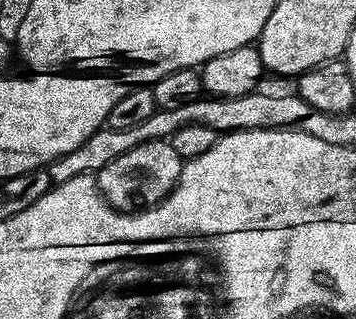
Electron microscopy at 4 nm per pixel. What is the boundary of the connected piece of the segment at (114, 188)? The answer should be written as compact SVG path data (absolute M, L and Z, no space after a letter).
M170 140L143 142L132 150L119 154L109 163L105 163L97 172L99 194L114 209L124 213L133 213L140 209L149 209L158 205L166 197L174 194L175 185L183 170L184 158L173 151Z

